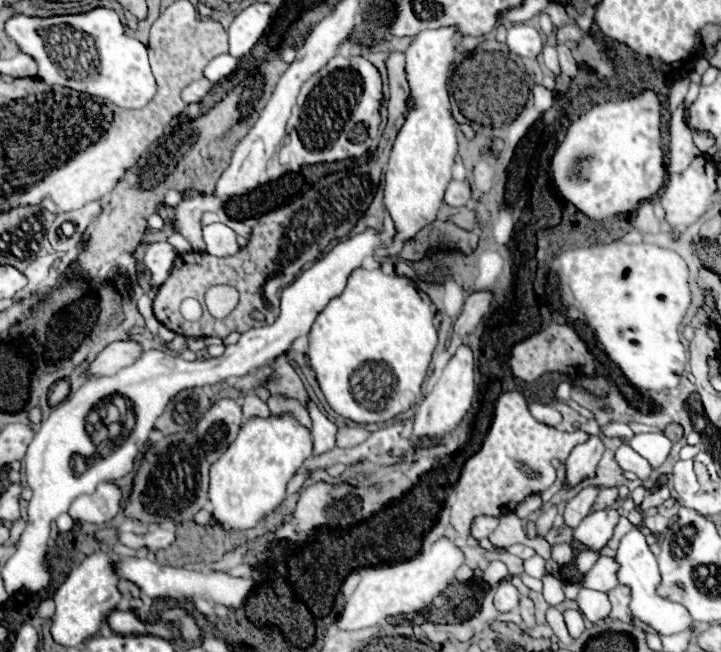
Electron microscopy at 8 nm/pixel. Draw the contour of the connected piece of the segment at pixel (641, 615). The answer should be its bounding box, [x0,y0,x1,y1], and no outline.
[616,530,690,634]

